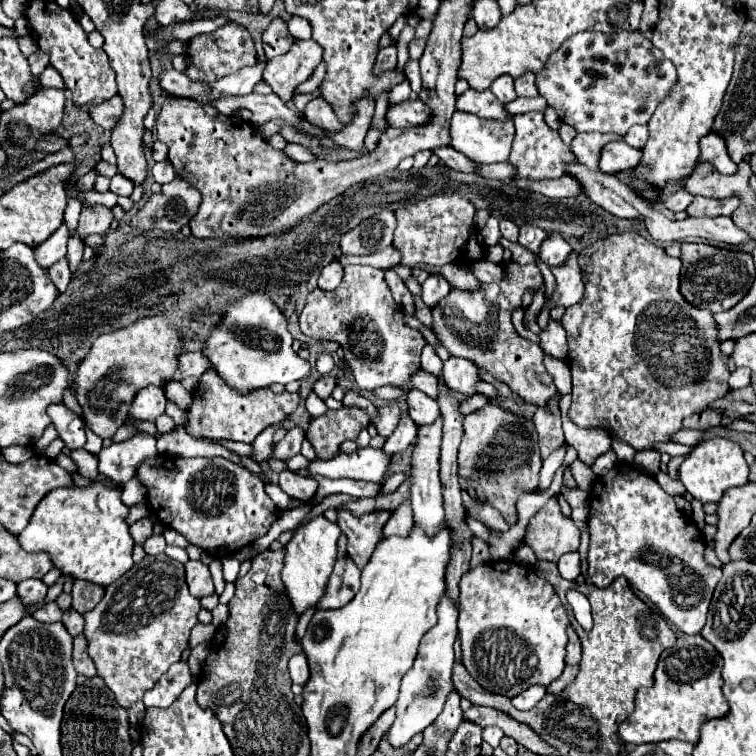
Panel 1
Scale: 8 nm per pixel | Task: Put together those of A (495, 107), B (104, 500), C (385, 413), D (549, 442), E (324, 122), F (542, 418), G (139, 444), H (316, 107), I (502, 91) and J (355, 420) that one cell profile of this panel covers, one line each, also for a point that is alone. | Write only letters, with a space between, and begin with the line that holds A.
A
B
C
D F
E H
G
I
J

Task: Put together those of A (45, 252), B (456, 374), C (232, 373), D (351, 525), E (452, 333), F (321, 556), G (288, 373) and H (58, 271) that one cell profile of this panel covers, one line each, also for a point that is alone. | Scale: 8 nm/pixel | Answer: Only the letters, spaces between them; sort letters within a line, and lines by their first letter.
A
B
C G
D
E
F
H

